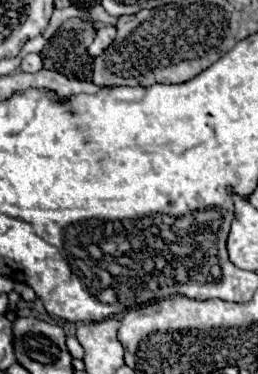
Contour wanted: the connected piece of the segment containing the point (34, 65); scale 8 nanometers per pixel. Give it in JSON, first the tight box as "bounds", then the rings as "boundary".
{"bounds":[20,53,42,73],"boundary":[[[38,53],[26,55],[26,57],[22,59],[22,63],[20,63],[20,69],[26,71],[26,73],[36,73],[36,71],[40,71],[40,69],[42,69],[42,59],[40,59],[40,55],[38,55]]]}

